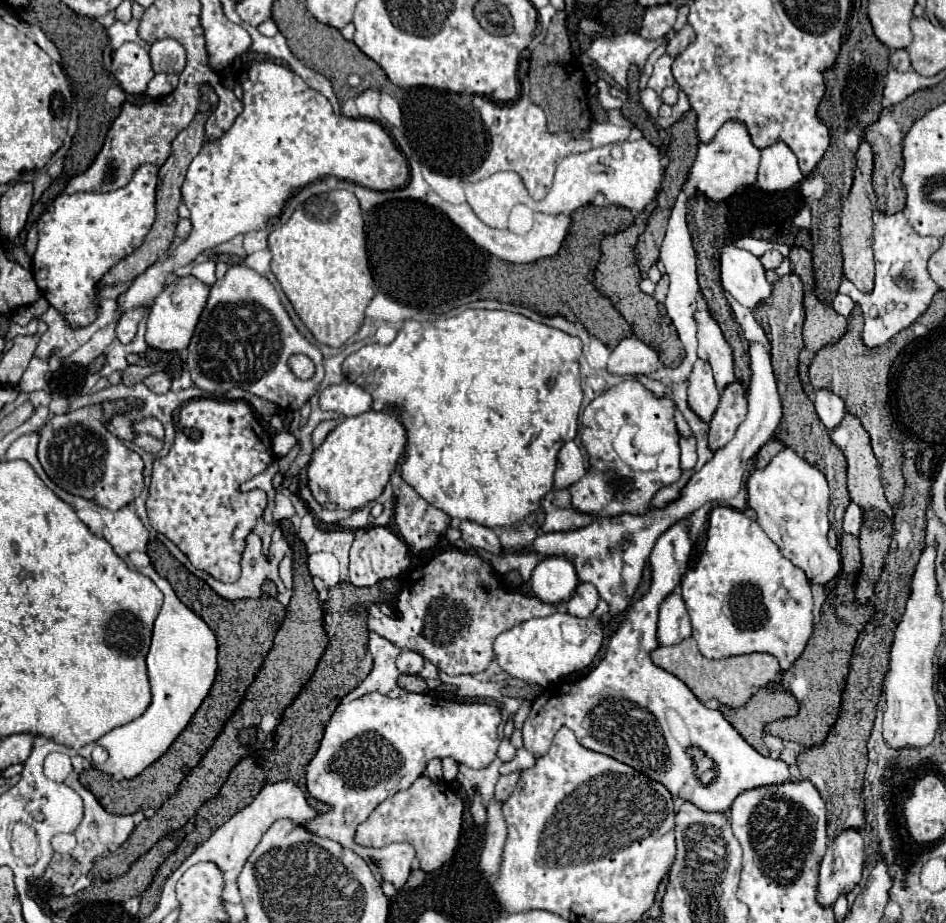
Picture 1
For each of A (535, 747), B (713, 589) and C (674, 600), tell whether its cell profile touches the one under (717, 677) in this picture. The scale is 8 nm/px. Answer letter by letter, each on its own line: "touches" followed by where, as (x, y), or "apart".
A: touches (674, 675)
B: touches (735, 655)
C: touches (675, 643)

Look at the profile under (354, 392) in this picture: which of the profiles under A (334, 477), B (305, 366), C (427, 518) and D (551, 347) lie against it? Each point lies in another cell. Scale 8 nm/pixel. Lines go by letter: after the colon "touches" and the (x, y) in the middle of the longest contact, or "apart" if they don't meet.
A: touches (356, 415)
B: apart
C: apart
D: touches (362, 389)

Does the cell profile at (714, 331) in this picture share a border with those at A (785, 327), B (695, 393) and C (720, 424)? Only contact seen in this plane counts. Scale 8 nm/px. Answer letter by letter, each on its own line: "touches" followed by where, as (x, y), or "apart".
A: apart
B: touches (712, 373)
C: touches (726, 386)

